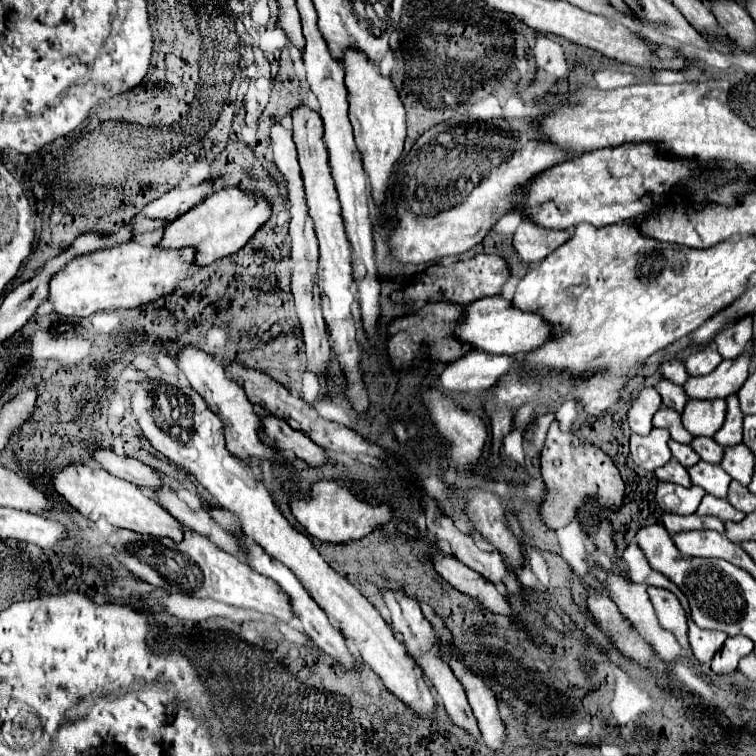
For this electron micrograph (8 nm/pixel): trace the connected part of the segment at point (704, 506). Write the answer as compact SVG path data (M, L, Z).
M706 495L698 507L698 515L716 515L722 521L742 521L746 515L740 513L736 507L732 507L726 499L718 499L712 495Z

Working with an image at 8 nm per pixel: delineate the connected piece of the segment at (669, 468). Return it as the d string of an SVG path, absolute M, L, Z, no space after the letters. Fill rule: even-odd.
M672 459L666 465L658 467L654 473L660 481L672 481L672 483L678 483L684 487L692 485L692 481L688 477L688 469L684 469L684 465L680 465L678 461L672 461Z

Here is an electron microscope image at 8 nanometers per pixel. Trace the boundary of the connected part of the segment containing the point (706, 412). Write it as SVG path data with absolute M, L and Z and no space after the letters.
M690 399L682 413L684 427L694 435L714 437L714 433L724 425L726 419L726 401L712 399L712 401L696 401Z

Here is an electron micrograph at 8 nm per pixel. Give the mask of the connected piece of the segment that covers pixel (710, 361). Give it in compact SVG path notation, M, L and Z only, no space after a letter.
M708 345L704 349L698 349L686 359L686 369L692 377L700 377L700 375L712 373L720 363L722 363L722 357Z

